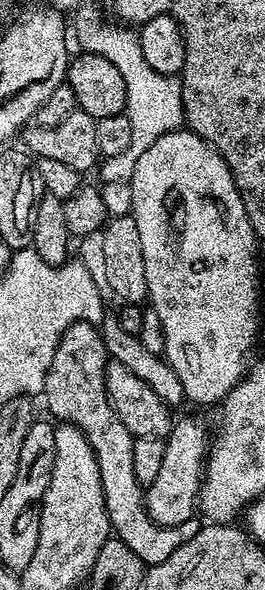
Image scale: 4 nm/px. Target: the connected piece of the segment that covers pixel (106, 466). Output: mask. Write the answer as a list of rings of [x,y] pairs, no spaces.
[[[93,323],[70,324],[54,352],[54,360],[50,360],[42,399],[57,423],[77,426],[86,436],[90,448],[94,448],[98,472],[102,472],[102,492],[112,534],[120,538],[122,544],[126,544],[126,548],[130,548],[130,552],[134,552],[134,556],[144,562],[145,567],[150,567],[162,564],[162,560],[178,552],[186,540],[198,536],[202,522],[196,516],[186,520],[186,524],[177,526],[160,526],[150,520],[144,506],[145,487],[131,477],[134,472],[134,438],[126,424],[118,420],[106,392],[104,373],[109,361],[101,331]]]

